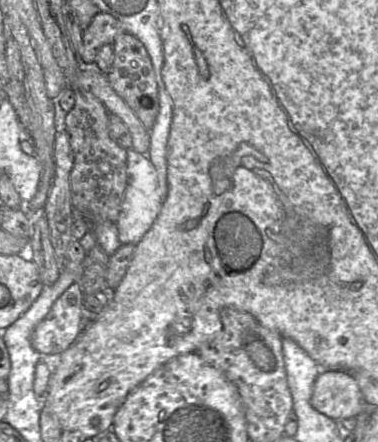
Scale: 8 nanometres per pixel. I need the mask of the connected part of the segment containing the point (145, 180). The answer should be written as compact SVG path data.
M133 147L127 149L127 173L128 183L123 196L122 204L118 219L116 221L118 227L118 237L121 244L137 244L139 240L146 234L155 222L162 205L159 195L159 185L157 180L156 169L146 154L137 152Z

